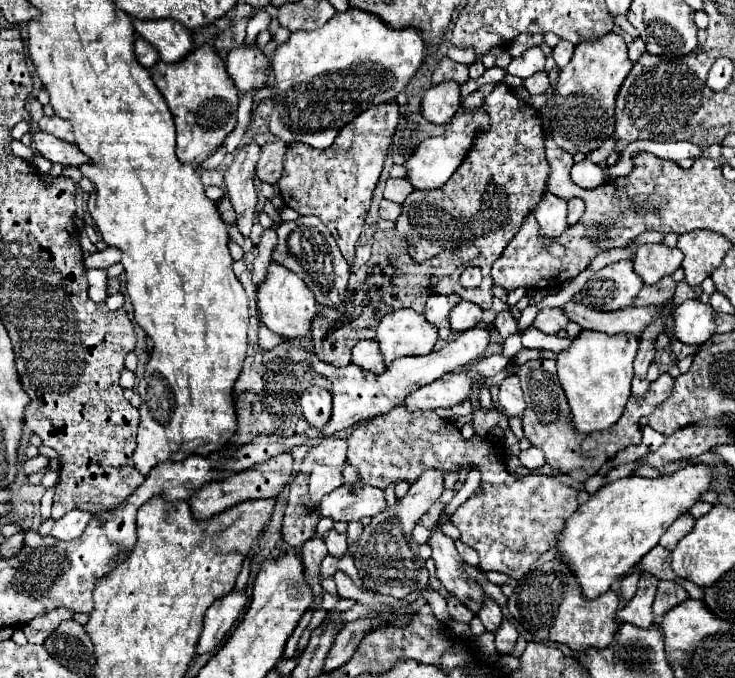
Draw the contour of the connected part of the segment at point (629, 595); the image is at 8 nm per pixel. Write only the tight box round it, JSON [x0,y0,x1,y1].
[620,574,638,602]

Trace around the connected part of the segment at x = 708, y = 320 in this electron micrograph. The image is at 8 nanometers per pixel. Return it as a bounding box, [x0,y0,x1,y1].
[672,300,714,346]

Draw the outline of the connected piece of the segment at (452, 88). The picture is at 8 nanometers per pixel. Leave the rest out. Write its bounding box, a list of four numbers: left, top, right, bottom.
[420,82,460,124]

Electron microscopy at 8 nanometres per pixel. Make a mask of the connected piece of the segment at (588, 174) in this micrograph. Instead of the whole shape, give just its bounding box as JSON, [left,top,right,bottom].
[572,160,608,190]

